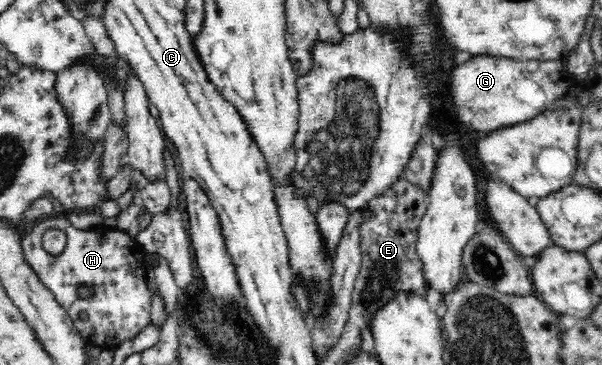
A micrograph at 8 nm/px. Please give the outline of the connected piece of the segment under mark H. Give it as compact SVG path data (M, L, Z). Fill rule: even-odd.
M50 217L30 229L22 240L24 257L28 264L35 269L35 273L44 286L55 296L60 306L69 314L74 328L82 339L93 345L116 346L122 342L132 341L148 325L151 325L153 293L148 288L147 273L142 266L145 251L135 238L120 229L78 229L68 218ZM48 229L63 229L67 235L66 246L61 253L53 255L42 246L42 236ZM88 288L90 296L82 297L79 290ZM89 312L90 320L83 321L82 313Z

